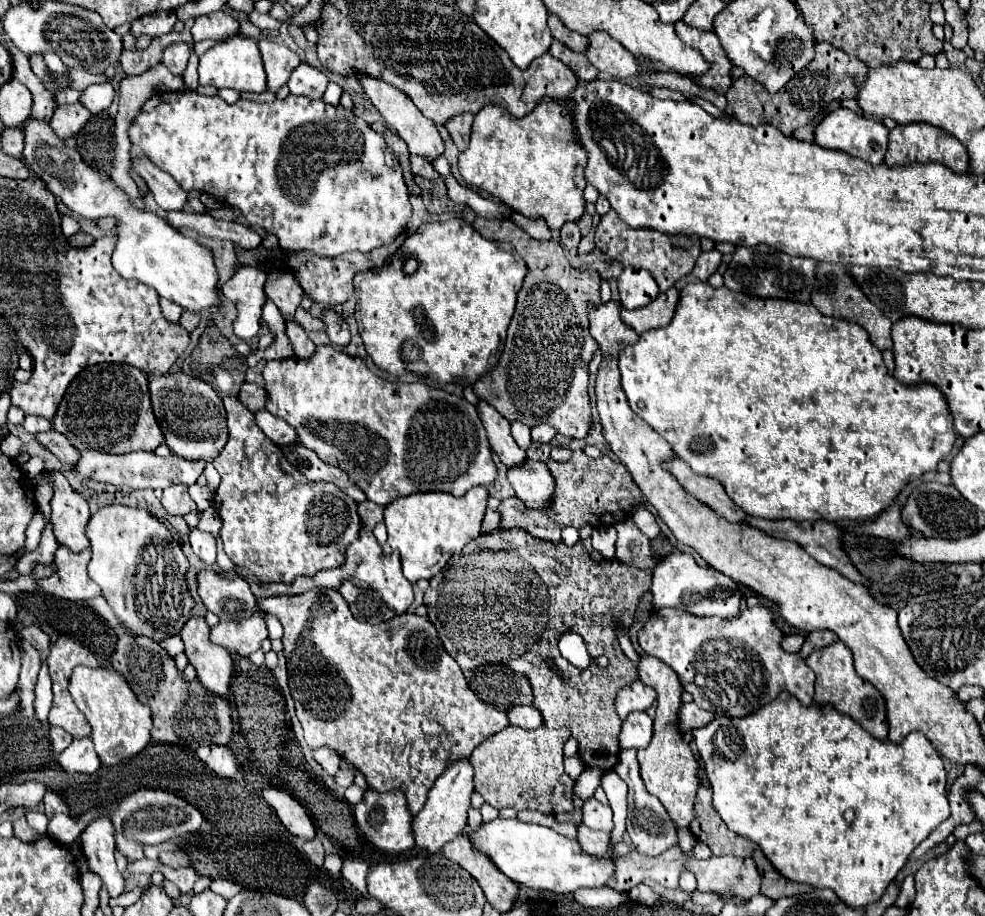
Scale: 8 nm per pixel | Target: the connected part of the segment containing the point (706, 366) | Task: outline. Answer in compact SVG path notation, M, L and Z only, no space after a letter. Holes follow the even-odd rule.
M689 283L681 291L681 301L673 321L667 327L639 335L635 345L627 345L619 353L619 371L631 409L645 423L649 423L673 447L677 457L691 465L695 473L721 481L729 497L751 517L793 521L825 519L829 523L873 519L895 503L897 495L909 481L919 479L927 471L933 471L933 467L937 467L937 463L949 455L957 439L957 433L953 431L953 417L949 415L949 405L937 387L927 383L899 383L893 375L889 375L881 351L871 343L867 331L861 325L847 319L827 317L811 303L761 299L729 291L727 287L713 289L707 283ZM933 419L937 419L937 431L931 427Z

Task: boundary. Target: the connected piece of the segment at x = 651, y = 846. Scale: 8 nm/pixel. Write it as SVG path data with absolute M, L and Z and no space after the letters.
M635 749L619 753L619 763L615 767L615 773L621 773L625 783L629 785L629 795L627 795L627 833L629 833L635 849L639 853L647 855L647 857L661 855L663 851L667 851L669 847L673 847L677 843L677 829L675 829L675 823L671 821L671 817L667 815L665 807L661 805L661 801L657 797L649 795L649 791L645 791L645 785L639 779L639 763L637 763L637 751Z

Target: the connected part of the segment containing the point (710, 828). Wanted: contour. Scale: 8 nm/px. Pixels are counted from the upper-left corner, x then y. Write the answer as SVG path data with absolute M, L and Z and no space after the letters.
M699 787L695 799L695 821L689 825L691 833L699 841L709 845L713 855L735 855L741 859L753 857L753 851L757 851L759 847L747 837L733 833L725 825L725 821L713 809L711 795L713 793L709 791L709 787Z

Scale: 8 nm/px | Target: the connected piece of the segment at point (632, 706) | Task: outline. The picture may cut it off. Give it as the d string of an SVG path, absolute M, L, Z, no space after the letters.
M639 679L633 681L629 687L621 689L617 693L615 705L617 705L617 713L621 719L625 719L629 713L633 711L645 711L653 705L655 701L655 689L645 687Z

